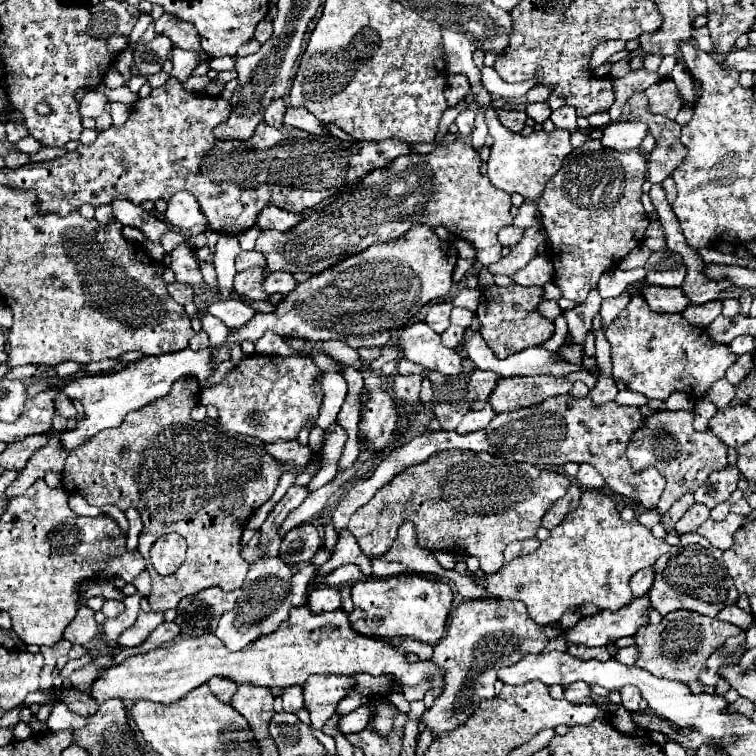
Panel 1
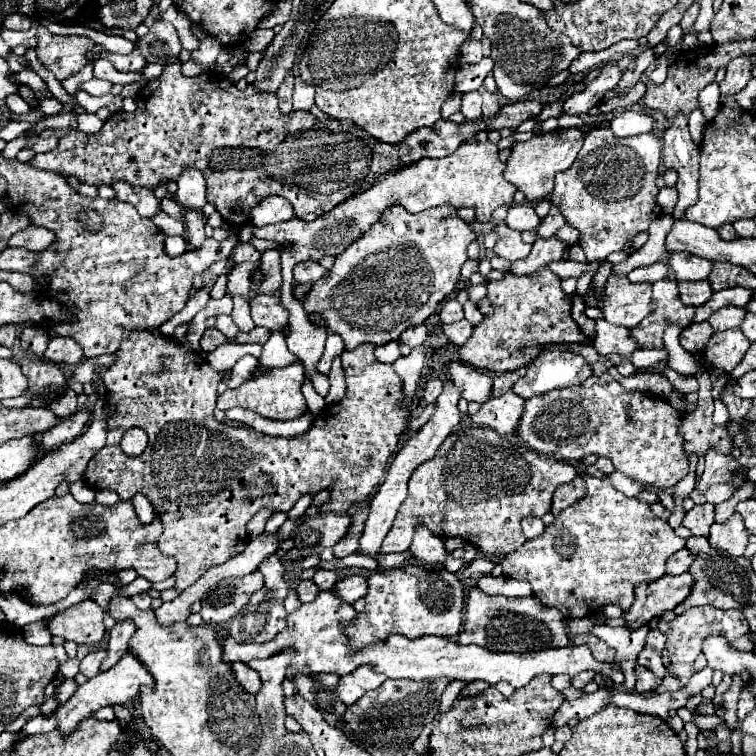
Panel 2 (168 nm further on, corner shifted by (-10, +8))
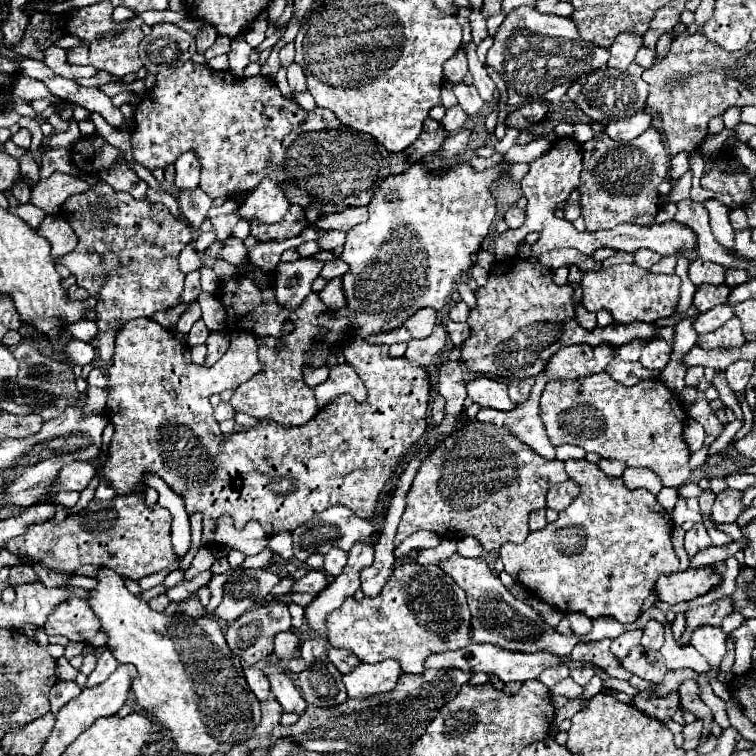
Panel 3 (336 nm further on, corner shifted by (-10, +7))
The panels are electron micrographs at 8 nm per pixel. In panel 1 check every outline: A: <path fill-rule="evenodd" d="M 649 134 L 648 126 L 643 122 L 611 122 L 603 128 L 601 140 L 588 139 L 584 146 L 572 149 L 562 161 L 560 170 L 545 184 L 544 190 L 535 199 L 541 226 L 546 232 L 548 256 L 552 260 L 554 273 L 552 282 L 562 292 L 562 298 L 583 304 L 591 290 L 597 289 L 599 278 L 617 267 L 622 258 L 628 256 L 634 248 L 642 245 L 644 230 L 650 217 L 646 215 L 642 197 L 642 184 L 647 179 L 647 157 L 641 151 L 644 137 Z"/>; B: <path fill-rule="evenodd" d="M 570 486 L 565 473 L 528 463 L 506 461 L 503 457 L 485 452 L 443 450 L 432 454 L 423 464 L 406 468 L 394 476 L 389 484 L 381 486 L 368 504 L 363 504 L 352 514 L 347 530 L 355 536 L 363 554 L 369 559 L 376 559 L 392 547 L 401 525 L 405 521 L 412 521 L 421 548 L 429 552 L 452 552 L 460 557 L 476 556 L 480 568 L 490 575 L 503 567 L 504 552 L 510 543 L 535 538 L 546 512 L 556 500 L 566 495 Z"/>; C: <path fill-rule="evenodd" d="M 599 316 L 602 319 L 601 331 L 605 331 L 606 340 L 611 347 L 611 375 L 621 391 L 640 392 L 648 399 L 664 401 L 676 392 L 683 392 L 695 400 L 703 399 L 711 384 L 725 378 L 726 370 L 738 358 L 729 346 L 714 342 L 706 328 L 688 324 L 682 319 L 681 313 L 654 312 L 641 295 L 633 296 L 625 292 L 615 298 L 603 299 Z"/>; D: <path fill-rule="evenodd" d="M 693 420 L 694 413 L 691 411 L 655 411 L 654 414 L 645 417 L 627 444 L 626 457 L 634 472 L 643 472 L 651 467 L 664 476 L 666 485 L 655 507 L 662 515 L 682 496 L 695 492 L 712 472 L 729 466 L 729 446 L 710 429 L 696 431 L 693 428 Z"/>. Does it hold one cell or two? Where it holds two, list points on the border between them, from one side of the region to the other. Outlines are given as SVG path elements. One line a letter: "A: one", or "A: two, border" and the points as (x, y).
A: two, border (599, 141), (605, 146), (618, 151), (625, 152), (631, 149), (639, 149)
B: one
C: two, border (631, 294), (627, 304), (607, 326), (606, 330)
D: one

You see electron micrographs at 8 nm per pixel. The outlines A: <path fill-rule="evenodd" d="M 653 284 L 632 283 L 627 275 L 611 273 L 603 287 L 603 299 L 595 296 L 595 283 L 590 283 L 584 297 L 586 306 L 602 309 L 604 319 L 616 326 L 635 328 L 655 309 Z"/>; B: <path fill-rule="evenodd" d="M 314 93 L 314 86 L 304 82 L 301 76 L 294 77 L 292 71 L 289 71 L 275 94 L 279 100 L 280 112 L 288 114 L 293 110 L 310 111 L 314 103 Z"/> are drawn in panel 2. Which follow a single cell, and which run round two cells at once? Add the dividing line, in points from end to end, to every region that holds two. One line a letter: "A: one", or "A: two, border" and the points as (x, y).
A: one
B: two, border (295, 77), (292, 82), (293, 109)

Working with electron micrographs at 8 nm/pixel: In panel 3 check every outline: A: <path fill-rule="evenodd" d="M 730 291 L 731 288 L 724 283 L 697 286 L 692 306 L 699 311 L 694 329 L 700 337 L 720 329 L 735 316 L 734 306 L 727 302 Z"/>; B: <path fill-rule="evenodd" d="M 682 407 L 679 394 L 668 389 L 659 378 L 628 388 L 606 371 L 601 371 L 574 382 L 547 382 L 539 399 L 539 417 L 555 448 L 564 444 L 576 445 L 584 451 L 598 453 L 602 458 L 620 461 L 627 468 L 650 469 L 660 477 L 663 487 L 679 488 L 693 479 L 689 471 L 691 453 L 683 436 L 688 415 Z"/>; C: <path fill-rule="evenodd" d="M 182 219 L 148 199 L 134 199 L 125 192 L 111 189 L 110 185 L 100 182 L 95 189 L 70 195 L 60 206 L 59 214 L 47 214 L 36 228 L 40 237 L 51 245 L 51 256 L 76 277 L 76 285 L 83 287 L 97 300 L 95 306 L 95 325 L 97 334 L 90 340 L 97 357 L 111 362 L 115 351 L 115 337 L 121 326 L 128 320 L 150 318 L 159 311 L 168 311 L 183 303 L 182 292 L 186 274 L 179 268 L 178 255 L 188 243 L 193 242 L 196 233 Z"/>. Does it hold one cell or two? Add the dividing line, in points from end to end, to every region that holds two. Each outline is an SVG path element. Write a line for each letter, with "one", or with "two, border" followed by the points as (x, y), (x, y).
A: two, border (726, 302), (716, 304), (708, 310), (699, 313)
B: one
C: two, border (59, 213), (76, 236), (77, 242), (72, 250), (60, 256), (56, 261)

